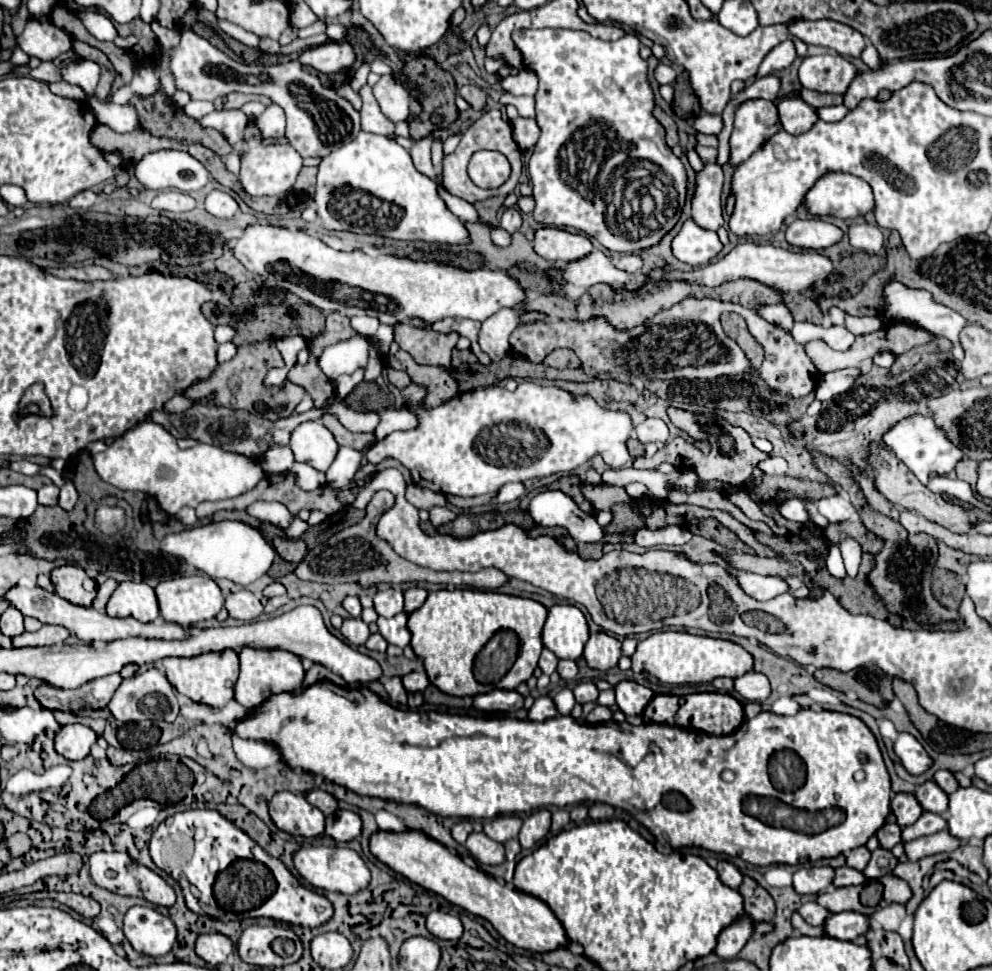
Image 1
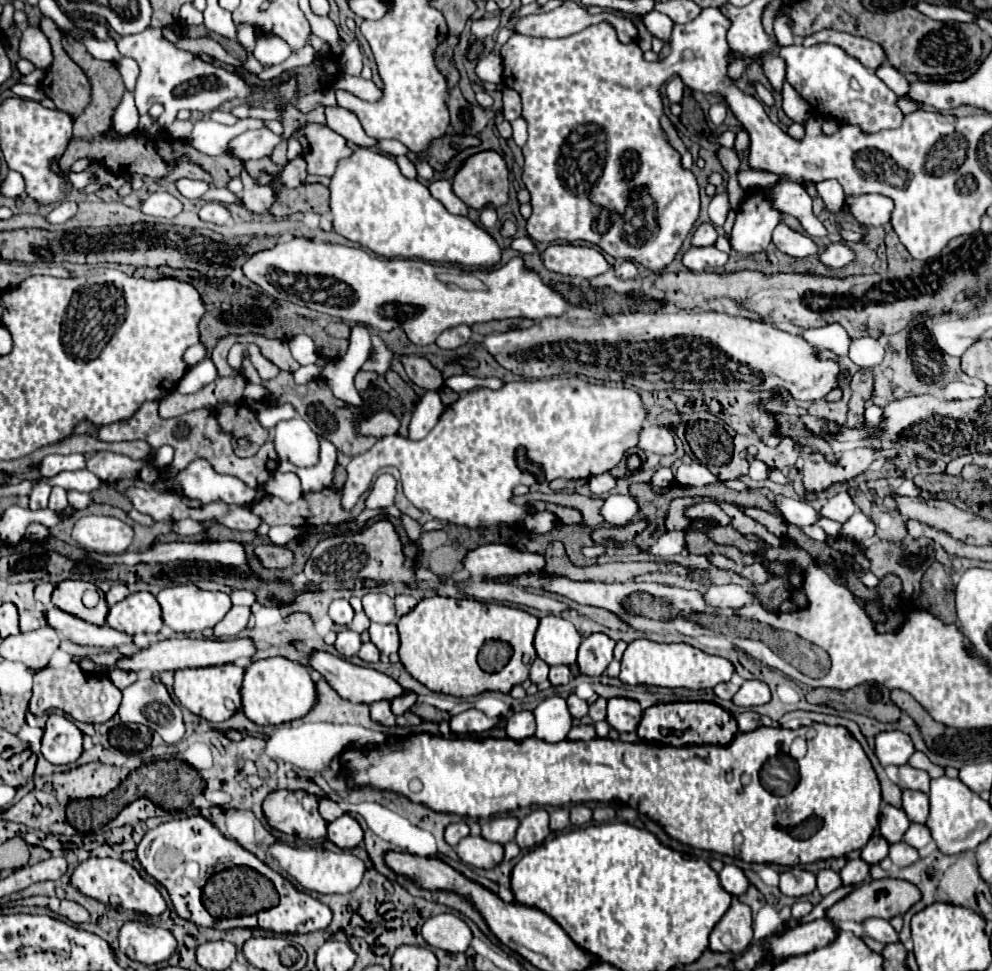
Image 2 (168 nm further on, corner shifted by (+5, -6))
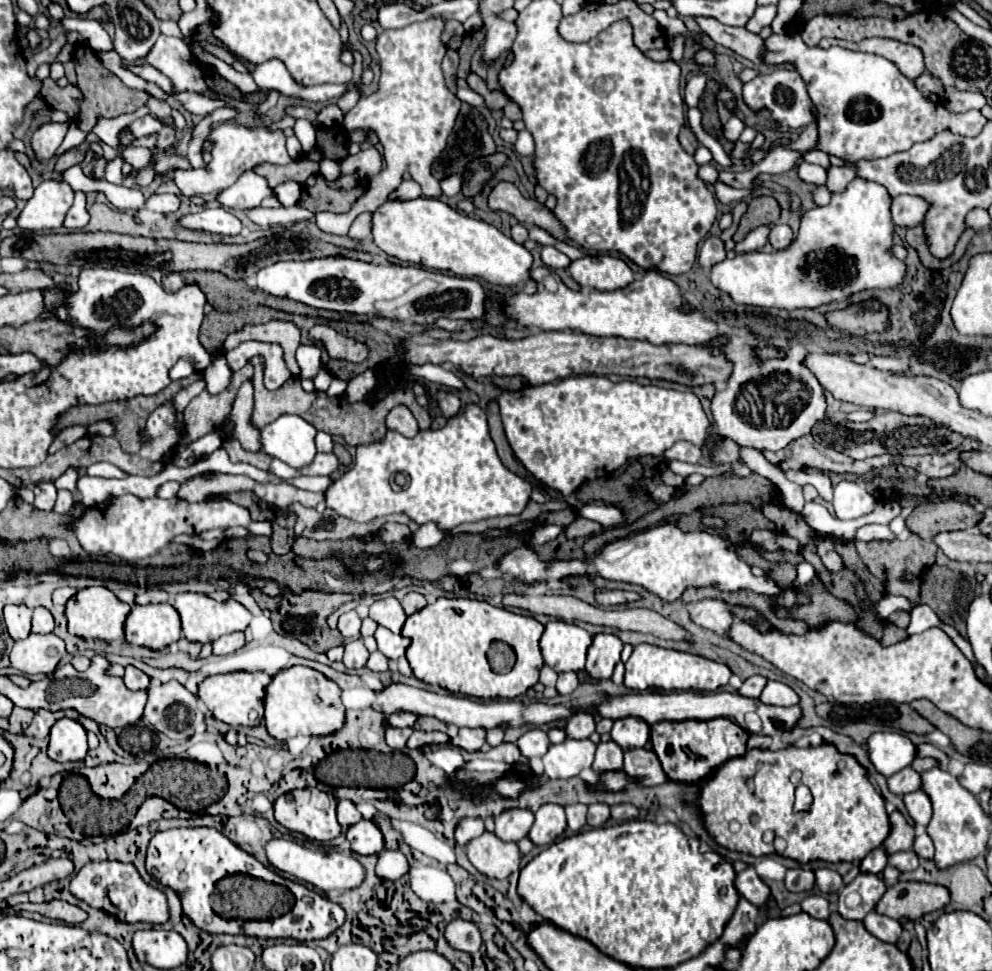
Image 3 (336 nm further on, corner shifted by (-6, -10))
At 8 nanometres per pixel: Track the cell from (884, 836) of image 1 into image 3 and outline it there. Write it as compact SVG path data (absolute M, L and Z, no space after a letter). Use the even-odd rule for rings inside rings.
M876 848L872 850L860 864L862 872L870 872L870 874L880 874L888 864L888 854L884 852L884 848Z

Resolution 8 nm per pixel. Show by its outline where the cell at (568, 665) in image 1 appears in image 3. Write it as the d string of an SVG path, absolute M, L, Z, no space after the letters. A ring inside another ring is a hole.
M560 672L558 674L558 684L556 684L556 690L560 694L570 694L578 688L578 676L576 672Z

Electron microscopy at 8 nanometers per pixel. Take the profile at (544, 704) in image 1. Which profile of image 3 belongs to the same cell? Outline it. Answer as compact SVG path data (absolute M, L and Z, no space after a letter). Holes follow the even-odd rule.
M532 728L528 732L524 732L520 738L518 738L518 748L520 752L526 756L526 758L542 758L548 748L550 748L550 742L548 742L548 736L544 730L540 728Z

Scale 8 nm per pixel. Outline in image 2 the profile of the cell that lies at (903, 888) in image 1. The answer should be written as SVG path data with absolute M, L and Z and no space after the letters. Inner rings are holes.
M883 878L883 880L873 880L873 882L867 882L867 884L861 884L859 888L855 888L849 896L845 896L833 908L827 910L827 918L831 918L831 920L853 920L853 922L863 922L867 918L891 920L893 916L903 916L919 900L921 900L921 892L915 884L911 884L907 880Z

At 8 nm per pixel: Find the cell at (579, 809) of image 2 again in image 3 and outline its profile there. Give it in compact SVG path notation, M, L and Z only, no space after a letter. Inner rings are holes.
M590 804L588 806L588 824L592 828L602 826L610 818L610 806L608 804Z

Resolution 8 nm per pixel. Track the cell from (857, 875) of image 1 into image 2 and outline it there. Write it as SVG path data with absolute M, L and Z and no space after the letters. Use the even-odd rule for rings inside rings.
M819 870L817 872L817 890L821 892L821 896L827 896L829 892L833 892L839 886L841 886L841 878L837 872L833 872L833 870Z

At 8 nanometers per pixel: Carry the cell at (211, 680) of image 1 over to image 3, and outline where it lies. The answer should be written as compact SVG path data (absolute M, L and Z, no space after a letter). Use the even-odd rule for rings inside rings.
M230 672L208 676L198 684L198 698L208 706L214 718L230 726L258 726L264 716L264 688L272 676L264 672Z

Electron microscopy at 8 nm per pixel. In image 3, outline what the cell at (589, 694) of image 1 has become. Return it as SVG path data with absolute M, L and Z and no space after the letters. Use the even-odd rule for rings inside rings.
M578 710L572 714L572 718L566 722L566 732L568 738L588 738L596 728L594 716L590 712Z

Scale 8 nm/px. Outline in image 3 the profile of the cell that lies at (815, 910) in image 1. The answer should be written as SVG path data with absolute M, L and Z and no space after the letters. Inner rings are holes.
M814 894L814 896L808 896L802 900L802 910L806 914L810 914L812 918L820 918L820 920L828 920L828 900L820 894Z

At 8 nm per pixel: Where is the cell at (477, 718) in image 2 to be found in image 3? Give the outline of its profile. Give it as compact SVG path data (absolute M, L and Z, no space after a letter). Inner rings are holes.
M460 728L458 736L452 738L450 742L468 752L476 752L486 742L486 730L484 728Z

